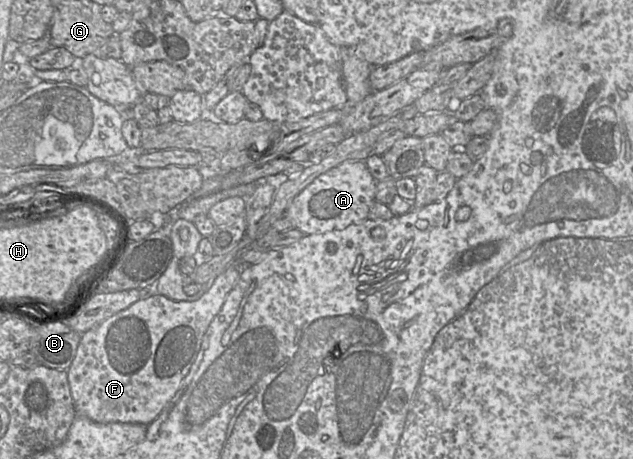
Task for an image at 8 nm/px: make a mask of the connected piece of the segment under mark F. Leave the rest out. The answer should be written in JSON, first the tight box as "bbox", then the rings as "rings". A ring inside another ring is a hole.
{"bbox":[67,266,240,426],"rings":[[[229,266],[204,295],[192,302],[174,301],[160,294],[145,296],[83,333],[75,358],[67,370],[77,414],[97,423],[138,423],[147,426],[155,420],[178,391],[197,357],[205,332],[240,276],[237,267]]]}

